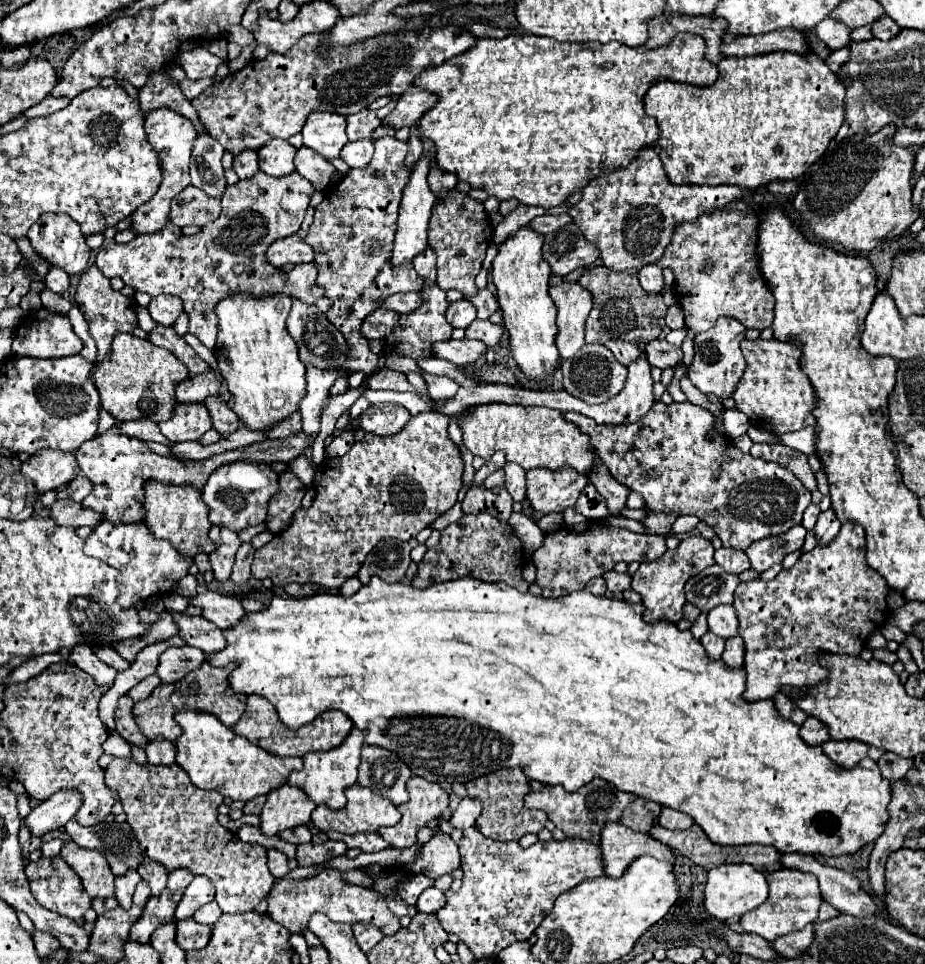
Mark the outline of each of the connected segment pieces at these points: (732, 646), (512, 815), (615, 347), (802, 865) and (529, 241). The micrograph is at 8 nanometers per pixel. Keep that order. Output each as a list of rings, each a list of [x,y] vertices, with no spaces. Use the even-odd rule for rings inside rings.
[[[734,636],[730,640],[726,640],[726,650],[722,654],[722,660],[730,666],[730,668],[738,668],[744,664],[744,642],[740,636]]]
[[[504,768],[504,770],[492,772],[492,774],[486,774],[482,778],[470,780],[466,784],[466,790],[468,790],[470,798],[478,798],[484,806],[480,818],[476,820],[476,826],[486,838],[520,840],[528,832],[538,834],[548,820],[548,816],[542,810],[524,808],[524,796],[530,792],[530,782],[518,768]]]
[[[610,340],[610,342],[604,342],[606,348],[616,356],[616,360],[624,366],[628,366],[630,362],[634,362],[638,358],[638,346],[632,344],[632,342],[624,342],[624,340]]]
[[[782,854],[782,866],[812,872],[820,882],[822,898],[830,902],[836,910],[848,912],[852,916],[880,916],[872,898],[854,874],[848,874],[832,866],[824,866],[816,862],[816,858],[806,854]]]
[[[532,226],[520,228],[498,246],[498,254],[492,262],[492,282],[496,286],[496,298],[498,298],[502,316],[504,316],[504,326],[510,334],[510,348],[512,348],[514,360],[518,362],[518,366],[530,380],[544,380],[560,364],[560,356],[558,356],[556,342],[554,342],[556,340],[556,306],[552,298],[548,296],[550,266],[542,258],[542,238],[544,236],[534,232]]]

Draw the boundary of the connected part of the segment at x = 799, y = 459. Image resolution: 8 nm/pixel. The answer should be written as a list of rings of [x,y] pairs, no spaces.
[[[754,444],[750,454],[754,458],[762,458],[768,462],[776,462],[786,470],[792,470],[792,474],[796,474],[796,478],[812,492],[816,490],[816,478],[814,472],[810,470],[808,458],[806,454],[802,454],[800,450],[782,446],[782,444]]]

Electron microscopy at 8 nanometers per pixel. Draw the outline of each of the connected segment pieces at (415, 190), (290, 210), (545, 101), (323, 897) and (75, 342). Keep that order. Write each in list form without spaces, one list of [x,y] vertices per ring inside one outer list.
[[[430,152],[422,154],[420,160],[414,164],[412,174],[408,184],[404,186],[402,192],[402,204],[400,204],[400,218],[398,218],[398,230],[396,230],[396,242],[394,242],[394,256],[392,256],[392,264],[398,266],[402,262],[408,262],[414,258],[414,254],[420,254],[426,246],[428,246],[428,220],[436,202],[434,192],[428,188],[428,170],[430,170]]]
[[[258,172],[252,178],[240,180],[234,186],[226,186],[226,192],[222,194],[220,218],[206,224],[196,236],[184,236],[178,226],[170,224],[158,230],[158,234],[138,234],[128,244],[108,242],[104,248],[100,248],[96,256],[96,266],[102,270],[106,278],[118,276],[124,280],[124,284],[132,286],[136,292],[146,292],[150,296],[158,296],[158,294],[178,296],[182,300],[184,312],[190,318],[188,332],[194,334],[206,348],[214,350],[218,333],[218,317],[214,312],[214,306],[228,294],[236,294],[236,292],[246,292],[252,296],[286,294],[290,298],[300,298],[306,304],[314,304],[318,298],[324,296],[324,290],[316,286],[318,270],[314,262],[298,264],[289,273],[282,272],[266,262],[266,250],[272,242],[298,232],[314,192],[316,192],[314,186],[300,174],[292,172],[290,176],[274,178],[264,172]]]
[[[678,34],[670,44],[660,46],[656,50],[646,50],[646,48],[630,48],[620,42],[554,42],[552,38],[540,38],[540,36],[508,36],[502,40],[492,40],[492,38],[480,38],[474,48],[470,48],[462,56],[454,56],[454,60],[444,62],[442,66],[432,66],[422,72],[422,76],[416,78],[416,86],[432,92],[438,96],[438,104],[428,110],[420,122],[418,130],[424,138],[434,142],[436,146],[436,162],[444,172],[452,172],[458,176],[458,180],[468,182],[472,188],[486,190],[488,194],[496,196],[498,200],[510,200],[516,198],[520,204],[528,206],[540,206],[544,210],[556,208],[566,202],[566,198],[578,190],[582,190],[592,178],[596,178],[600,172],[606,170],[618,170],[622,166],[628,166],[634,158],[638,158],[638,152],[644,146],[656,146],[658,142],[658,124],[654,118],[644,114],[644,104],[642,98],[646,90],[656,82],[656,80],[674,80],[674,82],[684,82],[684,84],[694,84],[694,86],[706,86],[712,84],[718,78],[718,70],[714,64],[710,64],[704,58],[704,40],[698,38],[696,34]]]
[[[324,870],[310,880],[276,880],[272,892],[268,894],[268,916],[288,928],[290,932],[302,932],[308,926],[308,918],[314,912],[326,914],[334,922],[370,922],[378,926],[384,936],[396,934],[400,930],[400,920],[396,914],[390,912],[386,898],[370,888],[346,884],[340,878],[338,870]]]
[[[42,308],[20,322],[12,350],[16,356],[28,358],[64,358],[78,354],[82,340],[74,334],[66,316]]]

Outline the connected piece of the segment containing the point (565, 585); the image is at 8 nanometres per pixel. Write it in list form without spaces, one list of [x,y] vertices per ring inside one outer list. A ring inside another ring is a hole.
[[[586,522],[580,526],[560,526],[544,534],[542,546],[532,554],[532,562],[536,566],[536,584],[542,586],[542,596],[562,598],[584,590],[588,580],[610,572],[618,562],[650,562],[664,552],[666,546],[662,536],[646,536],[602,522]]]

